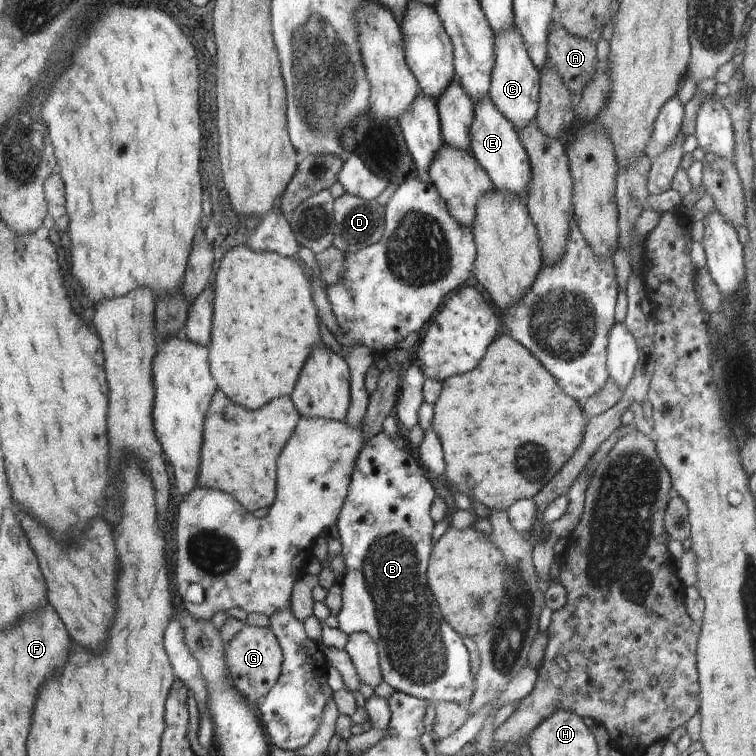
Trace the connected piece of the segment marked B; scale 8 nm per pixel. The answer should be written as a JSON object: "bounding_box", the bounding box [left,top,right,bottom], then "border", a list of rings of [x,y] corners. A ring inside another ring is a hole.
{"bounding_box":[335,431,476,704],"border":[[[380,431],[371,438],[372,444],[368,444],[368,448],[362,446],[359,452],[360,460],[355,462],[356,476],[351,476],[350,490],[348,490],[343,502],[344,512],[339,512],[338,522],[335,523],[337,528],[335,535],[338,535],[341,541],[341,555],[344,557],[346,565],[345,575],[341,582],[342,604],[340,612],[337,614],[337,628],[340,628],[344,634],[349,635],[355,634],[358,631],[364,631],[368,633],[368,636],[372,637],[372,640],[378,645],[383,680],[388,682],[395,691],[405,692],[410,694],[410,696],[423,698],[428,700],[429,703],[434,704],[439,702],[464,704],[464,702],[470,702],[476,691],[476,676],[472,675],[472,670],[470,669],[468,650],[462,642],[463,637],[444,620],[443,611],[439,604],[436,604],[435,594],[432,594],[432,589],[428,582],[426,582],[426,566],[429,566],[428,558],[431,558],[430,552],[434,550],[432,548],[432,528],[434,528],[434,522],[430,518],[430,509],[432,500],[434,500],[434,488],[428,482],[428,478],[424,476],[424,472],[418,466],[418,462],[414,460],[414,456],[410,454],[410,450],[406,448],[406,440],[400,438],[400,434],[395,438],[391,438],[390,435]]]}

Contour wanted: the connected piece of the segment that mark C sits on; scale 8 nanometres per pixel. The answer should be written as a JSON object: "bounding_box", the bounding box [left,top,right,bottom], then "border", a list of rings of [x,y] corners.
{"bounding_box":[489,26,542,130],"border":[[[516,26],[495,33],[495,66],[491,72],[489,95],[497,108],[517,130],[529,125],[539,110],[539,88],[542,74],[532,61],[527,44]]]}

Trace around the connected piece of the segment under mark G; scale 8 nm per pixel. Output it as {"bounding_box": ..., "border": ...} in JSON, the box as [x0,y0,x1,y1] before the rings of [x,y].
{"bounding_box":[225,625,283,707],"border":[[[245,625],[228,643],[225,648],[225,656],[230,669],[229,678],[236,685],[237,691],[246,701],[251,701],[252,707],[262,703],[264,696],[278,682],[283,663],[283,652],[272,629]]]}

